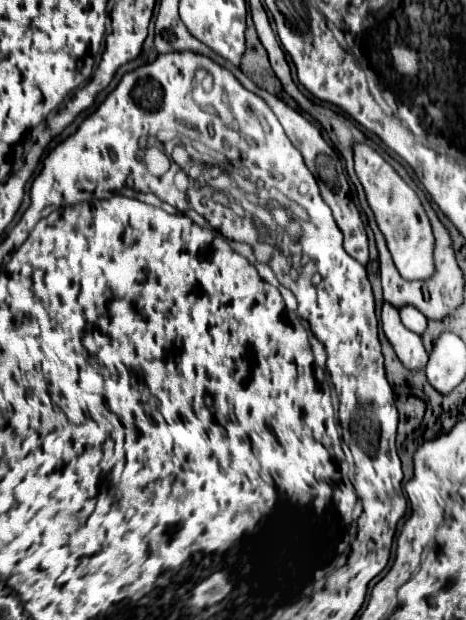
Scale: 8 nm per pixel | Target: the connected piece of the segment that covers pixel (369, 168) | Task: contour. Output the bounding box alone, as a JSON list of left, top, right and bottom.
[354,144,436,280]

